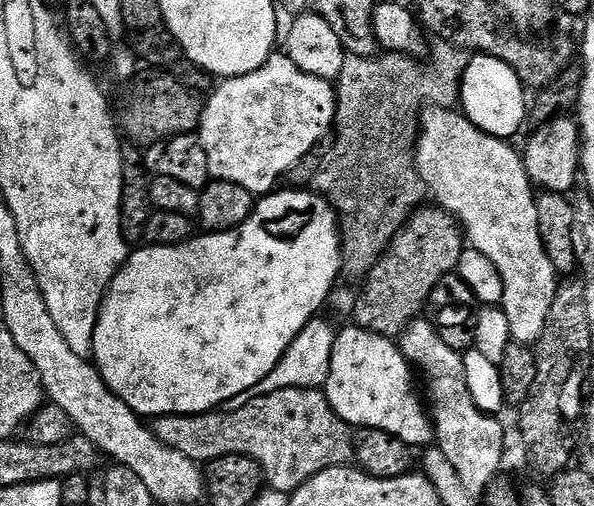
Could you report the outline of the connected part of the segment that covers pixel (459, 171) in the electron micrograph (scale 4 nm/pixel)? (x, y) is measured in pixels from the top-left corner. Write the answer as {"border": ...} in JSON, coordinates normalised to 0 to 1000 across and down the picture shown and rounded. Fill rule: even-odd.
{"border":[[[722,208],[710,217],[705,237],[702,338],[712,350],[721,383],[736,391],[731,393],[734,407],[758,417],[776,443],[788,486],[813,500],[813,508],[833,524],[847,555],[847,587],[840,605],[854,626],[854,642],[860,642],[862,676],[897,682],[924,632],[928,595],[934,595],[941,545],[928,524],[928,508],[921,508],[914,492],[914,468],[907,468],[901,372],[884,340],[879,300],[872,292],[869,298],[864,287],[862,281],[808,259],[774,217]]]}

